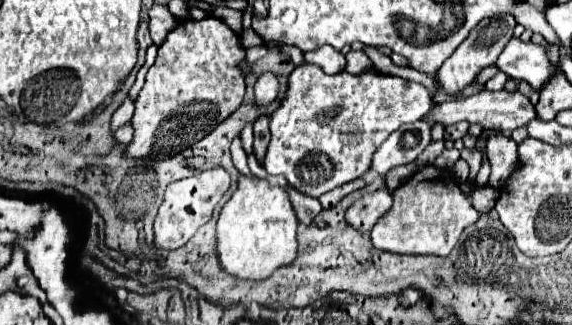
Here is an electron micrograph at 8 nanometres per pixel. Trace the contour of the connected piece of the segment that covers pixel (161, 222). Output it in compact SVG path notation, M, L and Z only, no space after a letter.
M213 167L209 171L201 171L199 175L171 183L165 191L163 205L159 207L159 213L155 217L155 245L159 249L177 249L185 245L197 233L197 229L211 219L215 205L221 201L229 185L231 177L223 167Z

